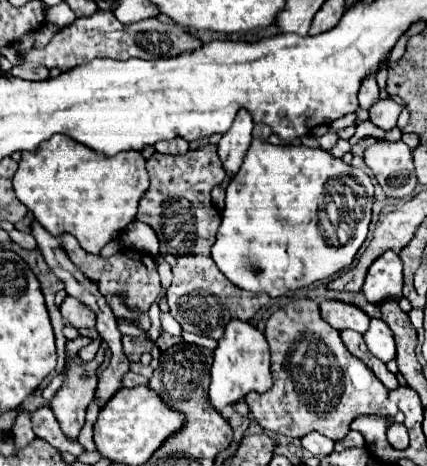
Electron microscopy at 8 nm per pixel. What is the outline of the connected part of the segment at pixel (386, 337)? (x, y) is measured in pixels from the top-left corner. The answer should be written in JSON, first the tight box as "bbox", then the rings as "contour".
{"bbox":[364,319,396,363],"contour":[[[372,319],[368,333],[364,333],[364,341],[368,345],[368,351],[374,357],[378,357],[380,361],[388,363],[390,359],[396,357],[394,337],[392,337],[392,331],[388,329],[388,325],[384,325],[384,321]]]}

